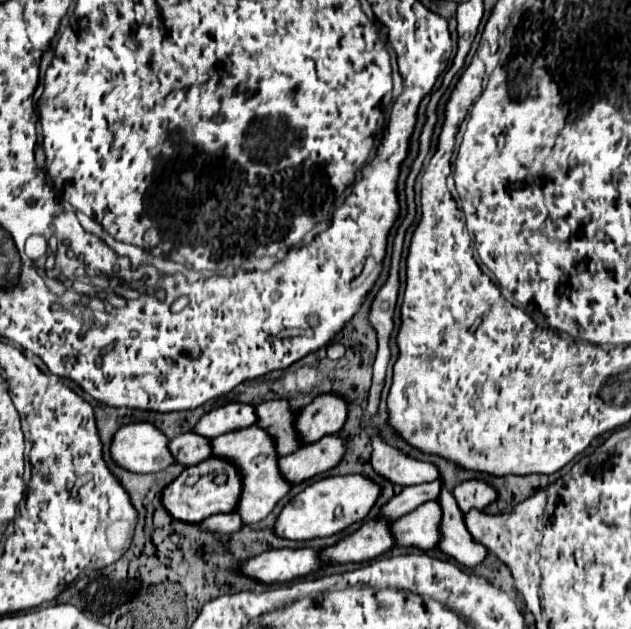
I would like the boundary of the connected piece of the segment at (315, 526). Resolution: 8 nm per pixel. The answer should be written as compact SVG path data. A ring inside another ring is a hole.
M351 474L351 476L329 476L313 482L299 494L295 494L281 510L281 514L275 520L275 534L279 538L287 540L313 540L313 538L325 538L341 532L353 522L363 520L369 510L373 508L375 500L379 496L379 486L365 476ZM341 508L343 516L335 518L335 510Z

